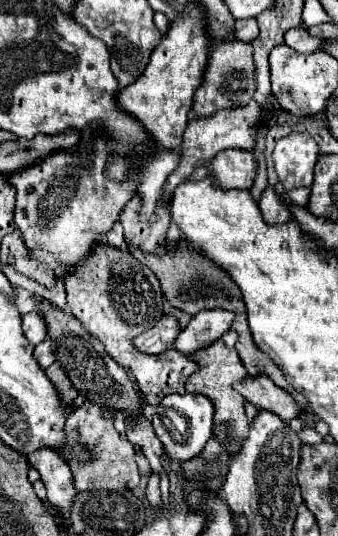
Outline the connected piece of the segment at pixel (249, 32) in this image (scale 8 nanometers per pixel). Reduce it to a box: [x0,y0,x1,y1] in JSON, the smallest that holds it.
[233,19,259,41]

